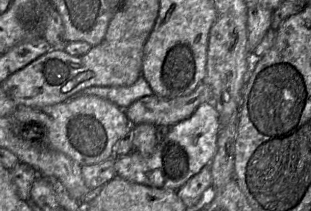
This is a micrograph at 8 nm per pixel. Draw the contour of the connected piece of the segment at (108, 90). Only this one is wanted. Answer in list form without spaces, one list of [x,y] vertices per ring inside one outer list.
[[[141,76],[129,86],[90,87],[82,90],[77,95],[78,97],[82,95],[98,96],[111,101],[122,109],[126,109],[136,100],[142,97],[154,95],[154,93],[146,79]]]

